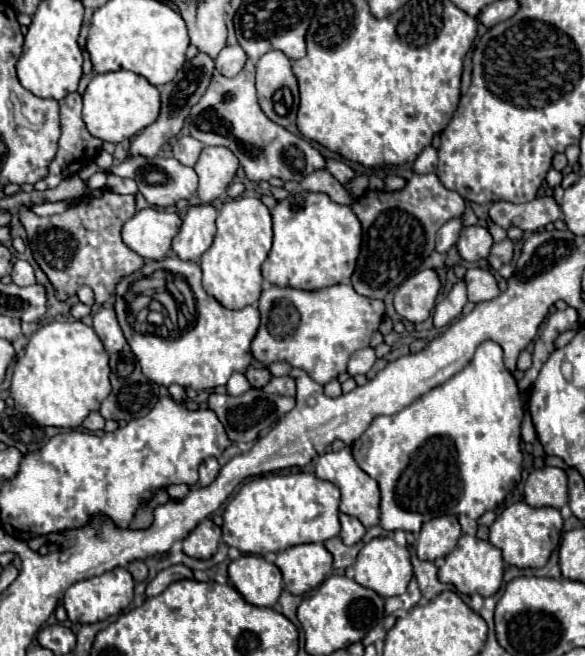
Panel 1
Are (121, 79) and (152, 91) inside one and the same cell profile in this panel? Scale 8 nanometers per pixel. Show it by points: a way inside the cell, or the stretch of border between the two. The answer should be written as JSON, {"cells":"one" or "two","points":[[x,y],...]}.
{"cells":"one","points":[[148,91]]}

